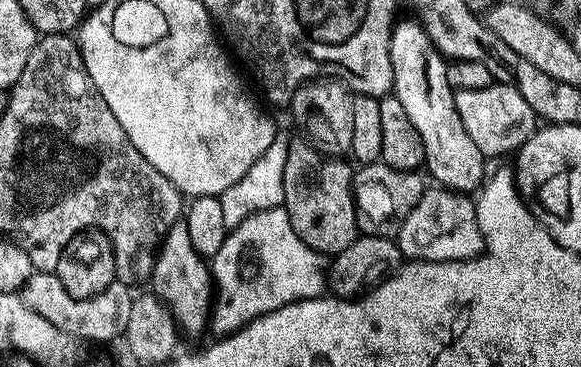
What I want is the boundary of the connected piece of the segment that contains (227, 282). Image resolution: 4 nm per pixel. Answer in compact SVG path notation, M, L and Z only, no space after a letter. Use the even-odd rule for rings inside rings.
M282 207L257 211L241 223L237 223L237 227L229 230L225 243L221 243L221 251L217 251L217 255L210 258L209 268L213 282L209 329L210 332L215 332L214 336L219 339L236 333L241 327L269 311L277 311L289 303L322 297L328 288L328 258L313 251L313 247L309 247L309 243L305 243L305 239L301 239L301 235L293 231L293 223L289 223L289 215Z

